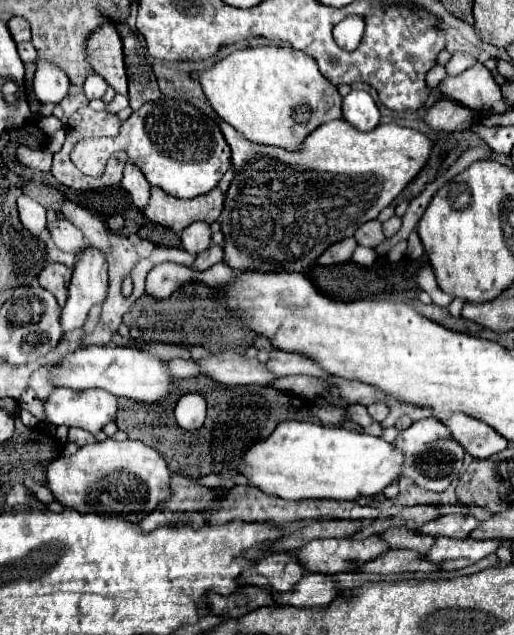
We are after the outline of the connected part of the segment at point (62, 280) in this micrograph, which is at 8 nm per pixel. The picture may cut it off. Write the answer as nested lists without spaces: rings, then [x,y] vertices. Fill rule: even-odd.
[[[50,263],[42,269],[42,273],[38,275],[38,281],[44,289],[48,289],[58,299],[58,305],[62,307],[68,297],[70,277],[72,277],[72,269],[68,269],[62,263]]]

